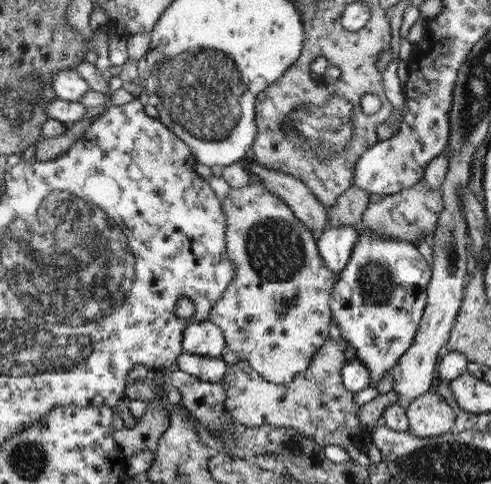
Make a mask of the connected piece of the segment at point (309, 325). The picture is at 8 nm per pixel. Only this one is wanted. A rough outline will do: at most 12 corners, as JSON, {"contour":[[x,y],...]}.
{"contour":[[256,175],[222,198],[207,320],[268,382],[330,340],[341,276]]}

